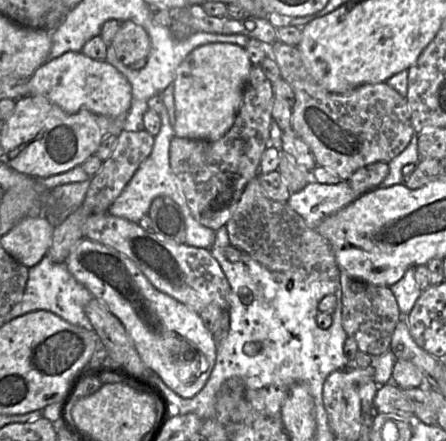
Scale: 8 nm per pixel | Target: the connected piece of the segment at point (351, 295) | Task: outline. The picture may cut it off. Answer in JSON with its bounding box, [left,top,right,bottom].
[340,270,402,356]

